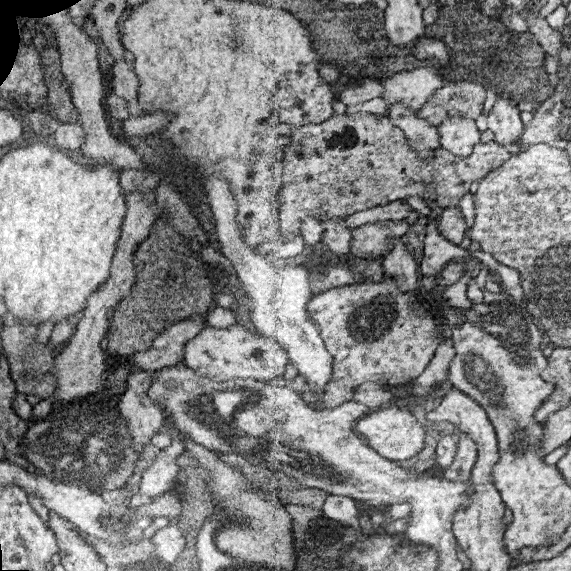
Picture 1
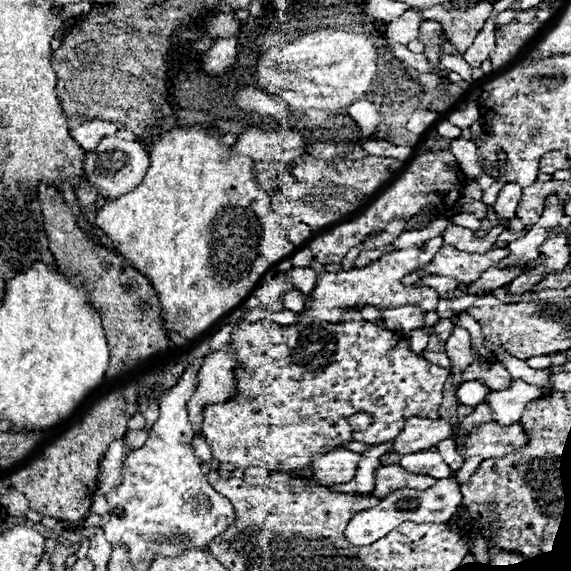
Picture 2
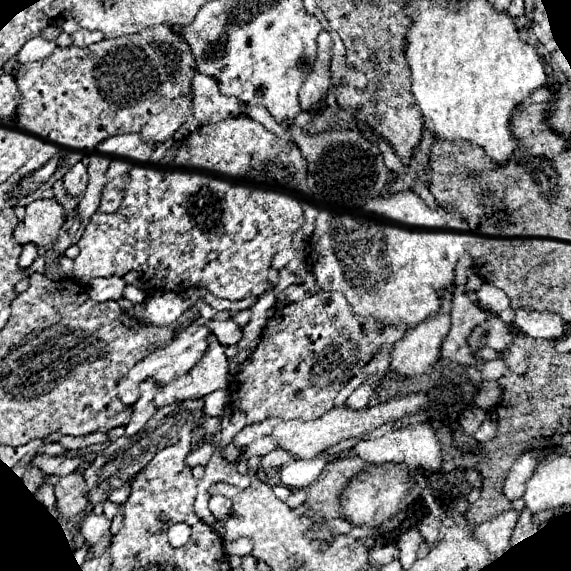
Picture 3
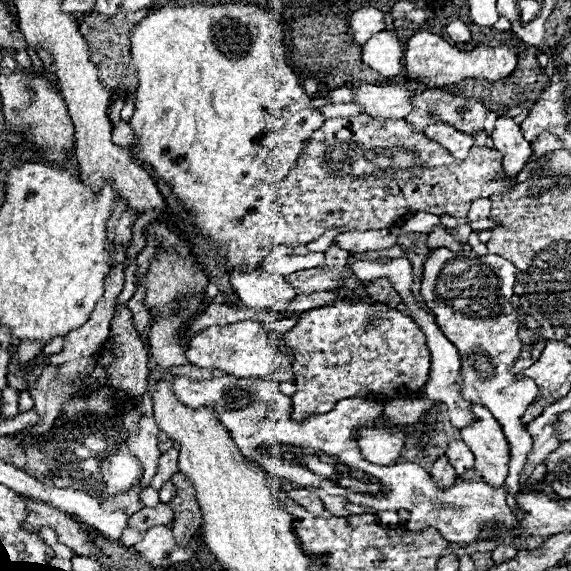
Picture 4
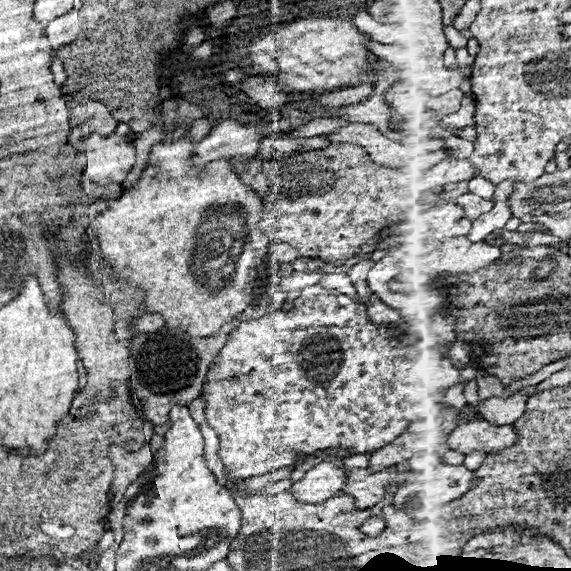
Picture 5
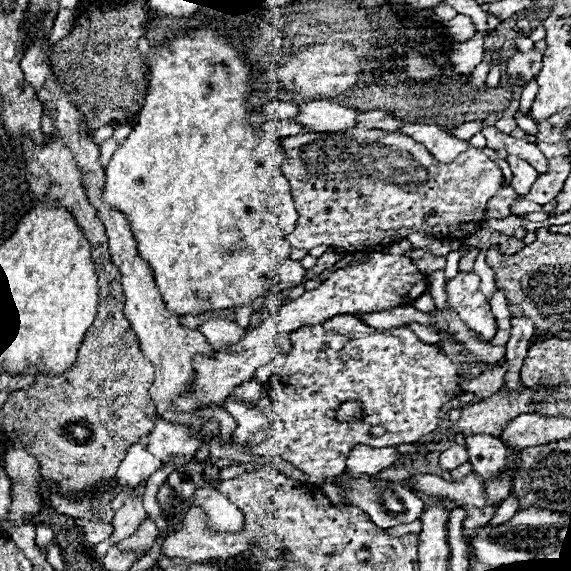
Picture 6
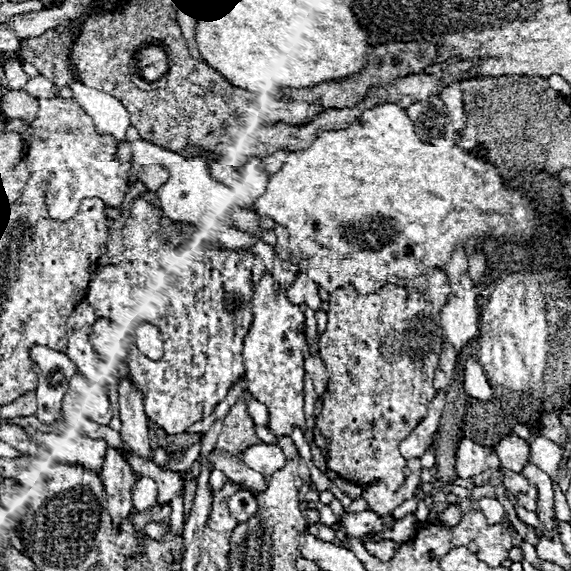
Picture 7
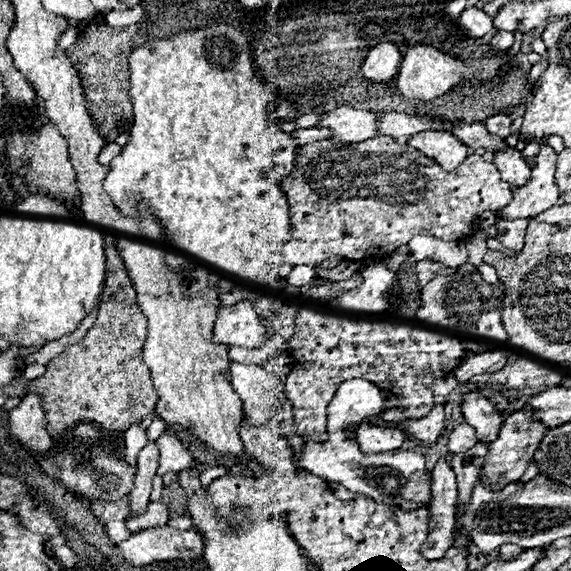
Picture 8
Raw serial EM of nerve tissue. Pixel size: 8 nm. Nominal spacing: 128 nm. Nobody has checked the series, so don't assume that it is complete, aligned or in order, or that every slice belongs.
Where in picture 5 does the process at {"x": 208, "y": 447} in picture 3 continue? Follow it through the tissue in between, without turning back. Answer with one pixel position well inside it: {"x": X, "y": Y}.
{"x": 327, "y": 202}

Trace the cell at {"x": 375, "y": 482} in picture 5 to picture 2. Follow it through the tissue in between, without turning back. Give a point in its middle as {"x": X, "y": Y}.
{"x": 388, "y": 478}

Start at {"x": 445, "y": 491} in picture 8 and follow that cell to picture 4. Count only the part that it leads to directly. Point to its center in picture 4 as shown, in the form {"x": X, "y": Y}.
{"x": 446, "y": 477}

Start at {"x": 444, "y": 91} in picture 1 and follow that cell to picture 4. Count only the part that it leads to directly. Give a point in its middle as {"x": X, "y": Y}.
{"x": 465, "y": 113}

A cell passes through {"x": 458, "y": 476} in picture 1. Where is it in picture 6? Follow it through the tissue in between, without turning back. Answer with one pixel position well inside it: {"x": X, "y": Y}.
{"x": 456, "y": 456}

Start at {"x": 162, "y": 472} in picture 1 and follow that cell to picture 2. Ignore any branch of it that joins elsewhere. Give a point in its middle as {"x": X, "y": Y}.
{"x": 381, "y": 285}

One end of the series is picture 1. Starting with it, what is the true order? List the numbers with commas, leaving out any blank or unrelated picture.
1, 4, 8, 6, 7, 2, 5, 3

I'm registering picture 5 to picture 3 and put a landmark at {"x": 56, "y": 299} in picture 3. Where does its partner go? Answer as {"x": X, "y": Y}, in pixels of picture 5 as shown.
{"x": 496, "y": 366}

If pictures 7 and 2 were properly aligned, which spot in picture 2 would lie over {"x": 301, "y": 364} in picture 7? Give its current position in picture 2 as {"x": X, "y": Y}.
{"x": 362, "y": 263}

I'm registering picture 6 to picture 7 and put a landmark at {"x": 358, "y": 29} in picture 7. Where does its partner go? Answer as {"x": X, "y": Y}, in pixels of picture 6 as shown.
{"x": 26, "y": 239}

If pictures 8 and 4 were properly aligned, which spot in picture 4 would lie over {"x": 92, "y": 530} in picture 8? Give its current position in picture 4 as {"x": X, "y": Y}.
{"x": 89, "y": 541}

